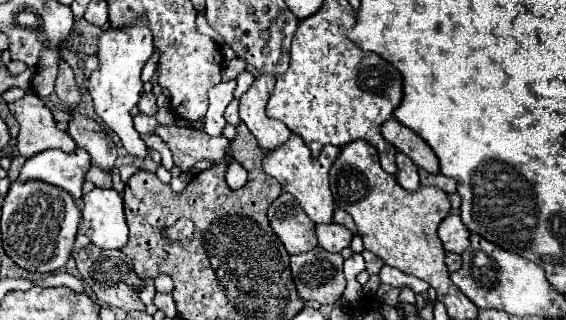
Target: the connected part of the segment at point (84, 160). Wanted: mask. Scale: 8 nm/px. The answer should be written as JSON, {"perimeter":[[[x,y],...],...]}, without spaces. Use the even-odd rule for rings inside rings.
{"perimeter":[[[75,147],[73,153],[61,153],[57,149],[49,149],[25,161],[19,181],[41,179],[69,191],[73,199],[79,201],[83,195],[81,187],[89,167],[91,159],[89,155],[85,155],[85,151],[81,151],[81,147]]]}

